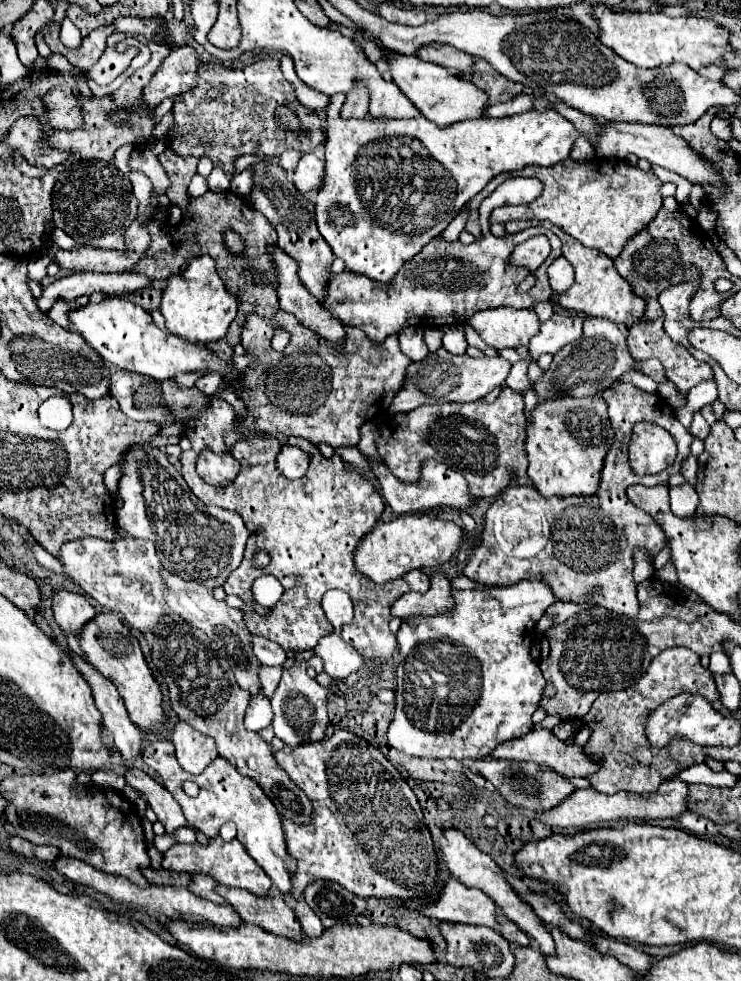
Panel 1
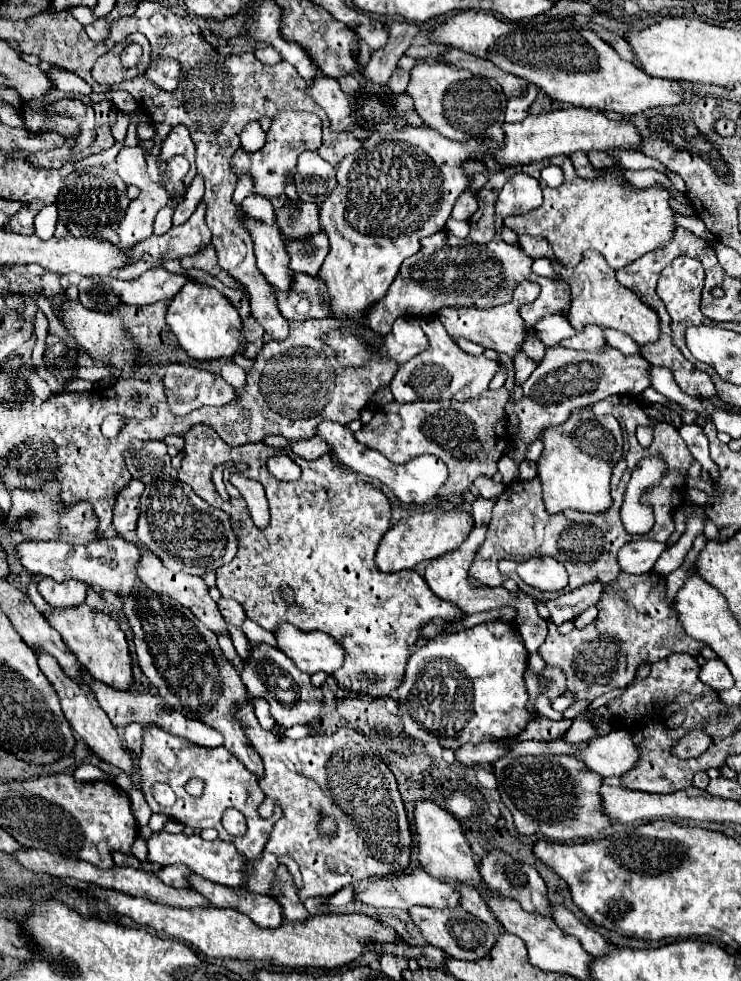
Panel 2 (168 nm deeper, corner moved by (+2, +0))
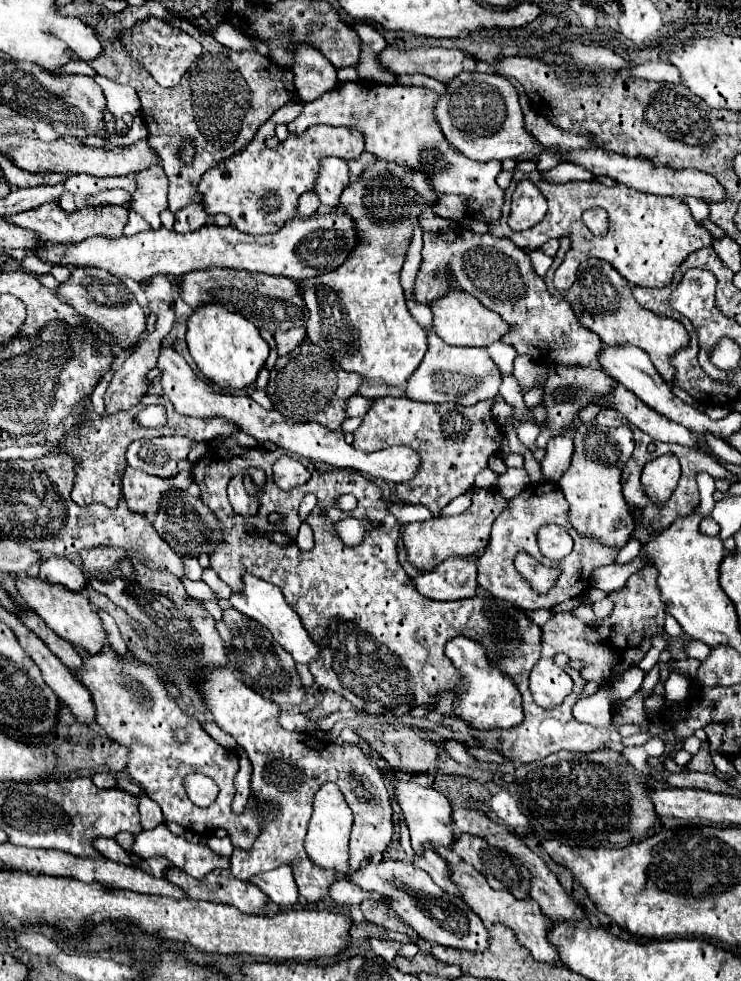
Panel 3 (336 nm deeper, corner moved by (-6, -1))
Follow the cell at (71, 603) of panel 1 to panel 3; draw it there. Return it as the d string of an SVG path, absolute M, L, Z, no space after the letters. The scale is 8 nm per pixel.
M48 557L40 563L40 577L50 583L60 583L68 587L70 591L82 591L84 589L84 575L82 571L66 557Z

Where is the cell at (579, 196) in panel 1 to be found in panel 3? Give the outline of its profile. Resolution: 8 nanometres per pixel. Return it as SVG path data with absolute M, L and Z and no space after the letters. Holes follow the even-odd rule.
M516 170L510 186L506 189L506 215L504 221L498 223L496 237L508 237L512 239L520 249L540 249L548 239L552 237L570 237L572 249L568 251L564 263L556 271L554 287L558 291L570 289L576 277L576 269L582 261L588 257L598 257L608 261L622 277L630 281L630 285L642 285L642 287L666 287L670 279L674 277L674 271L686 261L686 257L702 247L712 245L712 235L698 225L698 221L692 217L686 203L674 197L658 197L658 195L646 195L645 192L636 191L616 183L614 187L606 187L598 181L572 181L564 185L552 185L542 181L540 173L534 171L530 175L525 174L540 193L548 201L548 213L542 219L542 223L534 225L528 231L512 231L508 227L512 193L518 182L524 179L524 173ZM588 207L604 207L608 211L610 229L604 237L594 237L588 227L582 223L582 213Z

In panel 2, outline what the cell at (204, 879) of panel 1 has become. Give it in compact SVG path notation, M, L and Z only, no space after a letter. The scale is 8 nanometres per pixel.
M182 864L164 866L164 868L158 872L158 878L164 880L164 884L170 884L170 886L174 886L174 888L190 888L188 876L190 876L190 868L182 866Z

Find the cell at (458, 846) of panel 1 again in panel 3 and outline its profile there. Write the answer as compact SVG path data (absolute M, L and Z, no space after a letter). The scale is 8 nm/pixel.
M402 777L390 779L390 783L394 785L396 801L398 801L402 815L406 819L406 825L410 829L412 849L416 853L422 853L422 847L426 843L430 843L434 849L450 847L450 843L454 841L454 829L452 829L452 819L450 819L450 813L452 813L450 801L442 793L434 791L432 787L422 787L416 781L410 781L410 779L402 779Z

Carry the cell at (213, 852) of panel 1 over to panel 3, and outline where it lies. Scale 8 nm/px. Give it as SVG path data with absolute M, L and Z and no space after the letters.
M162 823L154 829L142 829L134 837L130 853L146 857L164 857L174 867L184 869L192 877L204 877L214 869L230 869L230 859L214 853L210 847L188 843L184 837L178 837L168 831Z

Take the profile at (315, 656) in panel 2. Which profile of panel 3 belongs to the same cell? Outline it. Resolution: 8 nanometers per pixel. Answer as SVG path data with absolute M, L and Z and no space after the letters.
M244 573L242 583L244 583L244 589L238 591L238 593L232 593L232 597L230 597L232 607L238 609L238 611L242 611L244 615L248 615L250 619L256 619L258 623L262 623L272 633L272 637L280 643L280 647L286 649L292 655L292 659L296 663L310 663L310 661L314 661L318 657L320 649L318 649L318 645L314 641L310 641L310 635L302 627L300 617L286 603L282 591L276 585L266 583L264 579L258 579L258 577L248 575L248 573Z

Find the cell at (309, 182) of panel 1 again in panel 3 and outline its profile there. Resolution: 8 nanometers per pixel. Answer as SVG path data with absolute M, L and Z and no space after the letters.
M326 157L322 159L322 169L316 181L316 195L324 205L338 207L340 195L350 185L350 171L344 159L340 157Z

